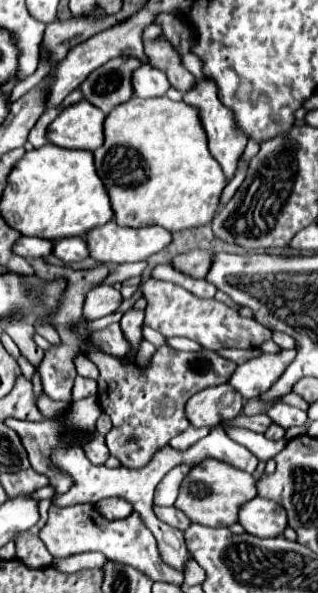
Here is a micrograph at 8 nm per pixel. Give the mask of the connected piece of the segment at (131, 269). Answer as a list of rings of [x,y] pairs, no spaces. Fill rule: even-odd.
[[[135,262],[135,264],[117,264],[117,266],[111,266],[109,270],[109,276],[101,282],[101,284],[117,284],[117,282],[123,282],[131,276],[141,276],[143,270],[147,268],[147,262]]]

